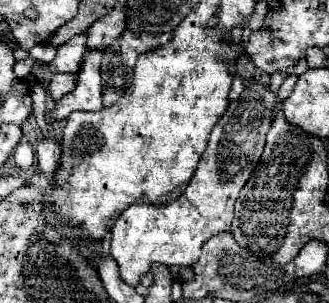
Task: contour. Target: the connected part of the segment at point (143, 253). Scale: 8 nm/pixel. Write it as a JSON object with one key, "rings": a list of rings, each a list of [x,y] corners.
{"rings":[[[252,82],[246,86],[214,126],[208,148],[188,188],[172,202],[134,202],[120,214],[112,228],[110,254],[116,258],[124,282],[136,286],[154,262],[164,266],[192,266],[200,258],[200,248],[208,238],[218,232],[230,232],[234,202],[262,156],[276,104],[278,94],[268,84]]]}

